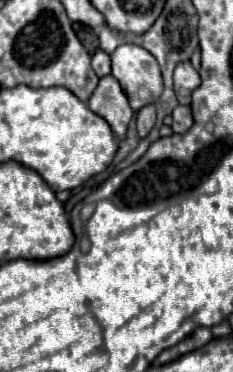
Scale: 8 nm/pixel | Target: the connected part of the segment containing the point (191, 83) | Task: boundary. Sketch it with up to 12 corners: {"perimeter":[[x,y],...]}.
{"perimeter":[[189,60],[173,72],[179,104],[191,102],[191,92],[201,84]]}

